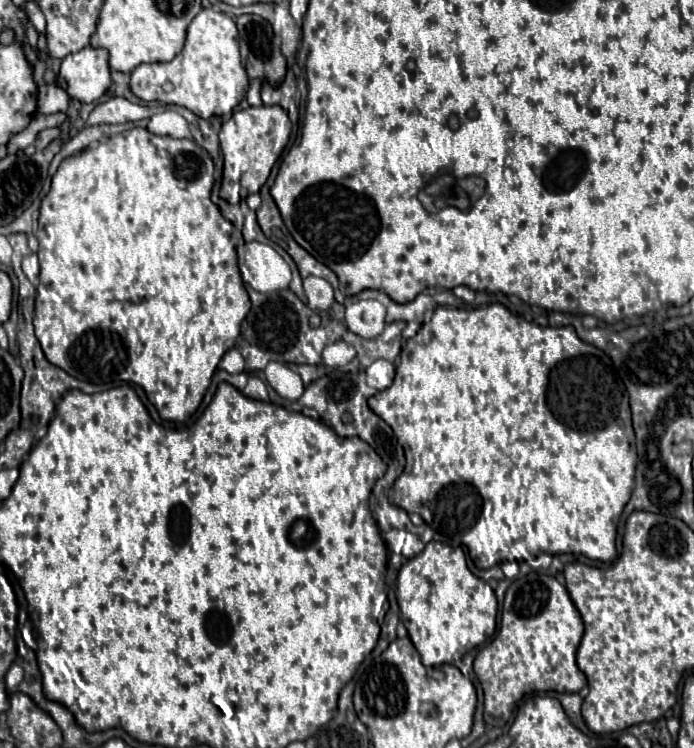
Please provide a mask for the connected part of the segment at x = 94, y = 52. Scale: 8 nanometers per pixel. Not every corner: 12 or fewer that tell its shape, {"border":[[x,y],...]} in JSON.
{"border":[[84,47],[62,59],[72,99],[92,103],[110,87],[108,51]]}

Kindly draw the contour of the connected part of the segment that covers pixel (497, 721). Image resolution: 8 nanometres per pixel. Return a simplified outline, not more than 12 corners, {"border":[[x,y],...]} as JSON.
{"border":[[542,571],[506,591],[474,659],[483,719],[526,693],[578,693],[584,623]]}

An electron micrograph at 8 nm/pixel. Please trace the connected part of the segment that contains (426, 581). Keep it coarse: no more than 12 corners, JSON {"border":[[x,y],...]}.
{"border":[[460,547],[398,573],[400,621],[426,667],[496,631],[498,601]]}

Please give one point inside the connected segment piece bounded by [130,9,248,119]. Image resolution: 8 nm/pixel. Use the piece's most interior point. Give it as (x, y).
(207, 77)

